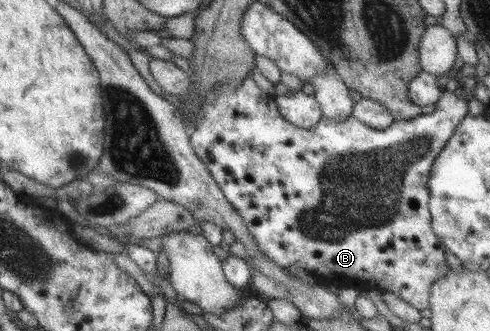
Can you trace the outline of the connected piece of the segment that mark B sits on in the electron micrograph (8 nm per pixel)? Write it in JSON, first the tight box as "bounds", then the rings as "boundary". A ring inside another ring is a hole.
{"bounds":[190,76,469,311],"boundary":[[[247,76],[239,82],[237,88],[231,84],[219,86],[210,90],[206,101],[200,110],[200,121],[196,128],[190,133],[190,141],[197,156],[205,163],[207,170],[212,174],[215,182],[223,191],[224,197],[234,206],[237,213],[243,218],[246,229],[254,238],[258,250],[280,268],[288,266],[300,266],[315,275],[335,278],[341,286],[362,286],[364,289],[392,292],[402,298],[407,304],[411,304],[420,311],[429,308],[430,296],[433,283],[442,274],[450,269],[445,260],[446,248],[441,244],[437,235],[433,232],[431,223],[431,212],[428,204],[431,193],[429,192],[429,181],[433,161],[443,150],[446,142],[453,136],[459,123],[469,115],[467,111],[468,100],[459,99],[455,92],[443,91],[436,102],[436,109],[430,114],[421,113],[412,119],[393,121],[391,126],[383,130],[377,130],[367,126],[364,122],[357,120],[353,115],[345,120],[335,120],[321,117],[321,120],[313,128],[299,128],[285,120],[281,116],[276,97],[259,88],[252,77]]]}

